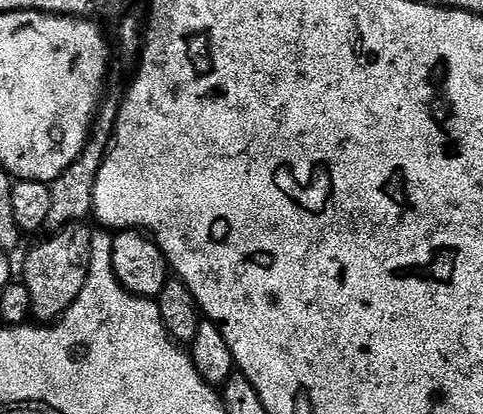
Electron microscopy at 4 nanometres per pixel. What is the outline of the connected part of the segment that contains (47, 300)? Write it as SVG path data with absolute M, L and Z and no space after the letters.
M70 224L64 228L45 236L45 241L40 241L28 253L24 261L24 274L22 280L26 291L30 291L30 303L32 304L32 317L40 323L58 321L60 316L72 306L74 299L82 295L82 287L86 287L86 275L90 271L90 243L92 233L84 230L83 224Z

